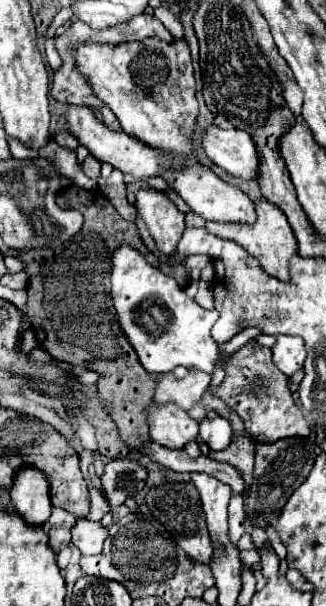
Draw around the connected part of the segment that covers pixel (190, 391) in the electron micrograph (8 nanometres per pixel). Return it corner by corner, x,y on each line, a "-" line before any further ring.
190,371
188,377
184,379
176,379
174,373
164,375
158,385
156,385
156,393
154,393
154,403
166,405
166,403
174,403
178,407
194,407
194,403
200,401
202,393
208,389
210,385
210,375
198,375
198,371

